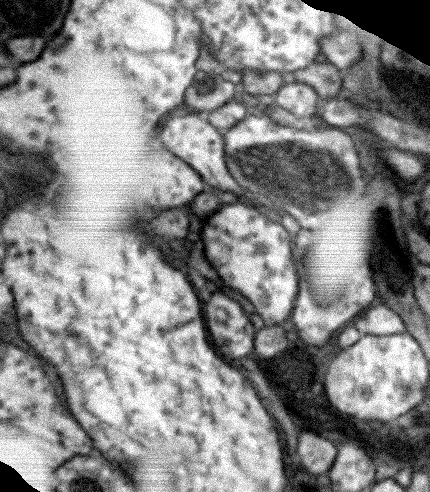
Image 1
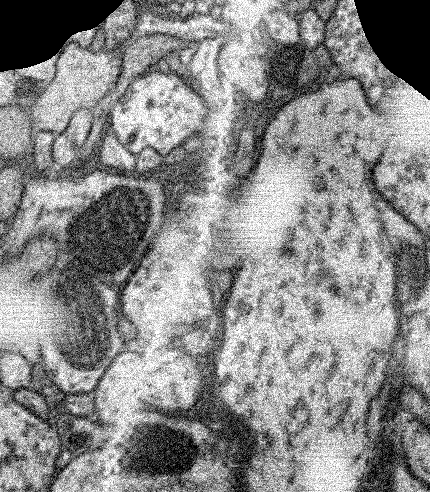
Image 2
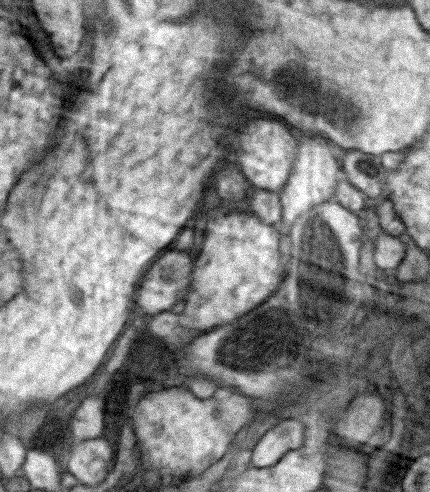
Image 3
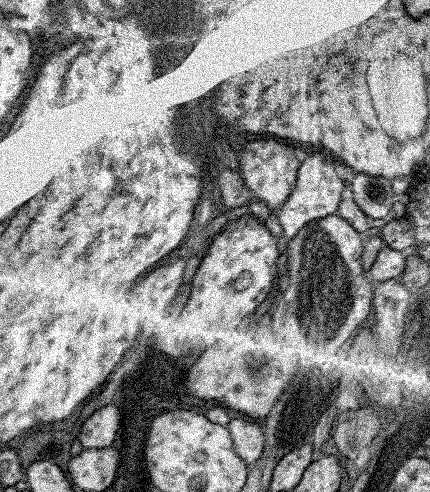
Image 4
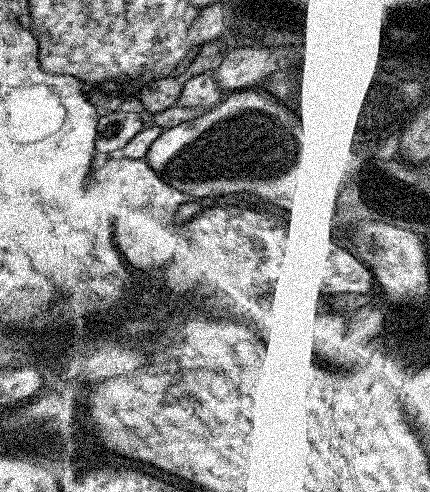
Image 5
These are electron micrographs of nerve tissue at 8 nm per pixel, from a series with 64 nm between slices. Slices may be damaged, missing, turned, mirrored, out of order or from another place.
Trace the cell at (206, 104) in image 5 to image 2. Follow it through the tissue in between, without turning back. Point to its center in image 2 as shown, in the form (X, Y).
(14, 371)

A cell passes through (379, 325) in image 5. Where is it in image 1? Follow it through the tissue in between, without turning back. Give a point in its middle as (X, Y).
(269, 341)

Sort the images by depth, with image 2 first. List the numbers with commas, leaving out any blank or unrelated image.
2, 3, 1, 4, 5

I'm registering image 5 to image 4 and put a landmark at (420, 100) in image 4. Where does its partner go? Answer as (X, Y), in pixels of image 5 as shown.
(36, 90)

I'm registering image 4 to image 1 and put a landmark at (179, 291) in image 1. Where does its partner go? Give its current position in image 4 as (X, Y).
(178, 230)

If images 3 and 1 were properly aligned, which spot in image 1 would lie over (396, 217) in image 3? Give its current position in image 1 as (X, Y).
(265, 76)

